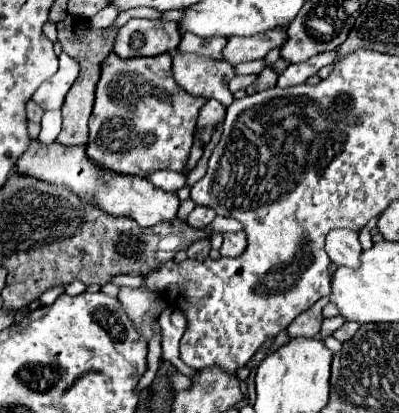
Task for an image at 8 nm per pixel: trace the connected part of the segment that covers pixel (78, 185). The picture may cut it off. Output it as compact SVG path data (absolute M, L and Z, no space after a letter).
M32 139L28 151L18 159L18 173L42 179L46 183L50 181L52 185L66 185L82 201L94 201L106 213L112 213L112 215L132 217L142 227L152 227L160 221L176 219L176 213L180 207L180 199L176 193L162 191L142 177L116 175L112 171L106 171L86 157L84 147L64 147L60 143L40 145L36 139Z

